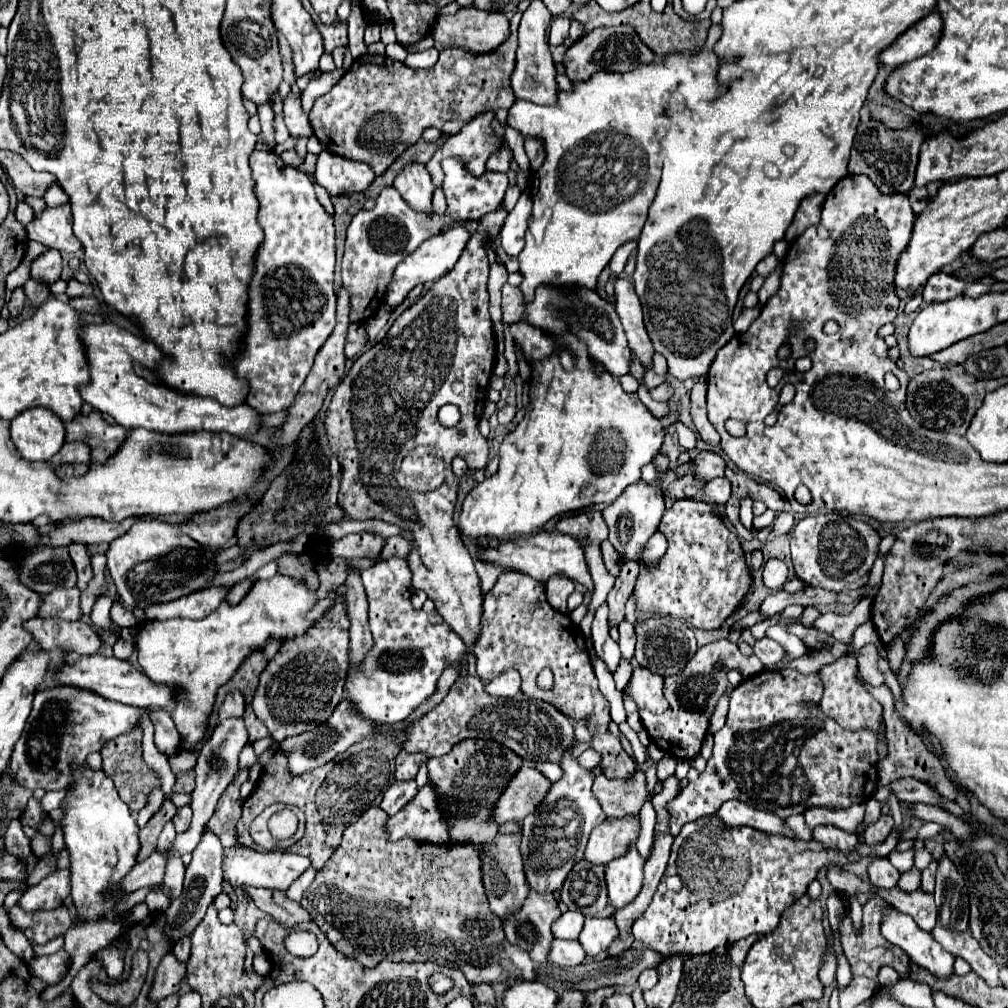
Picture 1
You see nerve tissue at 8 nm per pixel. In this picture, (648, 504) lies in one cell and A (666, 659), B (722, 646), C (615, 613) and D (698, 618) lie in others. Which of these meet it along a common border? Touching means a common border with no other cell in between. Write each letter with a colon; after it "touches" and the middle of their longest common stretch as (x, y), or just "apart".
A: apart
B: apart
C: touches (632, 560)
D: touches (662, 516)

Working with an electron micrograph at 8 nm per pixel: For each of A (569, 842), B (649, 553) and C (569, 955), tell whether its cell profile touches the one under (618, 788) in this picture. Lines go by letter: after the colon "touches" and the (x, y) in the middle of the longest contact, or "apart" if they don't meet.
A: touches (596, 797)
B: apart
C: apart

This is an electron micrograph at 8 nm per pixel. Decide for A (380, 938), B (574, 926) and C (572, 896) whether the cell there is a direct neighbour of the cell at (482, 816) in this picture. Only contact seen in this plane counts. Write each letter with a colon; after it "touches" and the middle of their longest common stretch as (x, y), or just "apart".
A: touches (468, 842)
B: apart
C: apart

